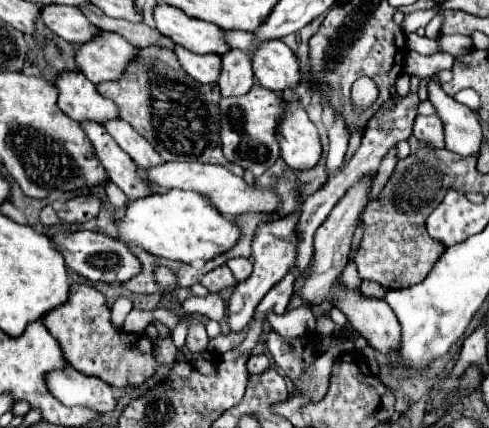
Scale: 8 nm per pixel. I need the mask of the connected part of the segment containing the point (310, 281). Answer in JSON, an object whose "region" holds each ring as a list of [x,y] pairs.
{"region":[[[362,177],[358,183],[354,183],[344,197],[336,203],[336,207],[330,211],[328,219],[316,229],[314,233],[314,257],[312,257],[312,265],[310,271],[306,273],[304,279],[304,287],[298,291],[298,297],[310,305],[320,305],[328,299],[330,295],[330,287],[336,283],[336,279],[340,277],[340,273],[344,271],[346,263],[350,261],[350,253],[352,253],[352,237],[354,231],[358,227],[358,221],[368,205],[368,195],[372,189],[372,177]]]}

